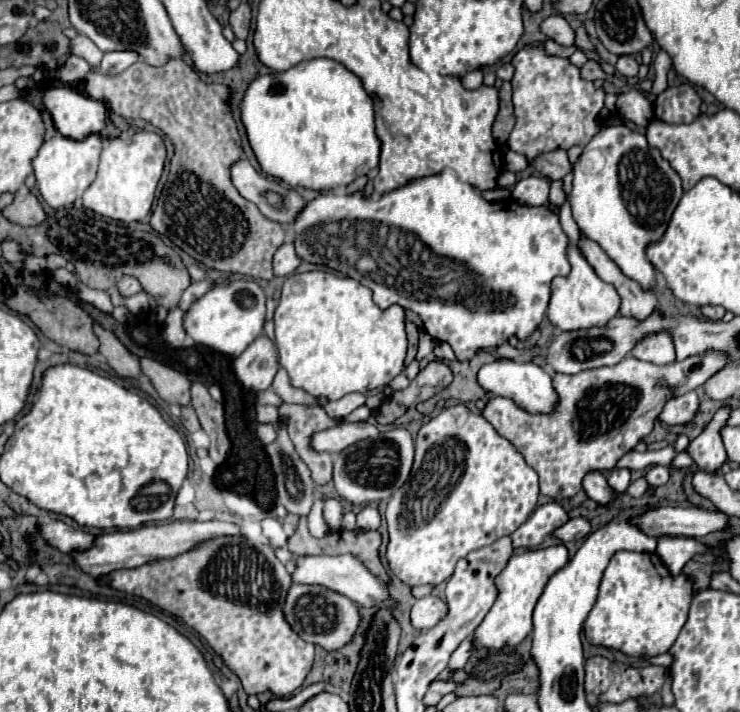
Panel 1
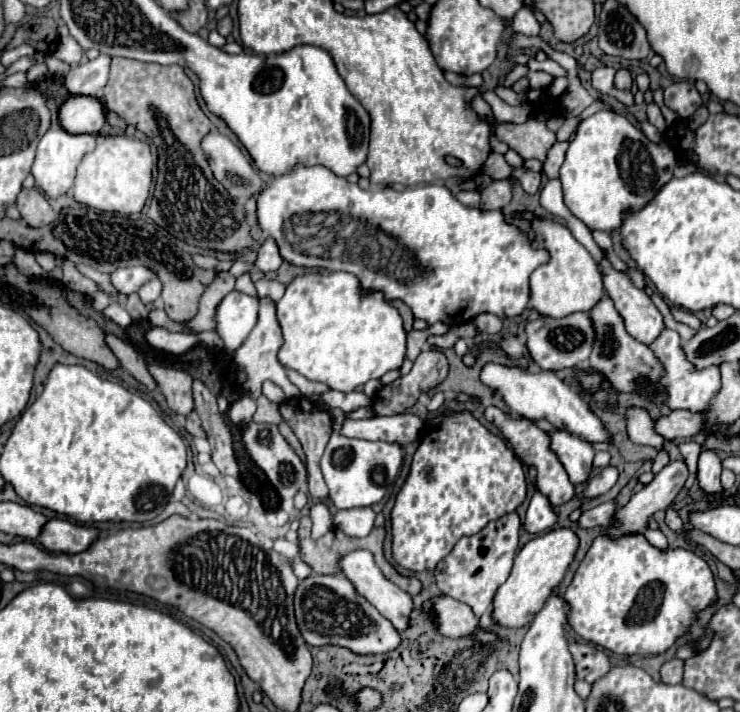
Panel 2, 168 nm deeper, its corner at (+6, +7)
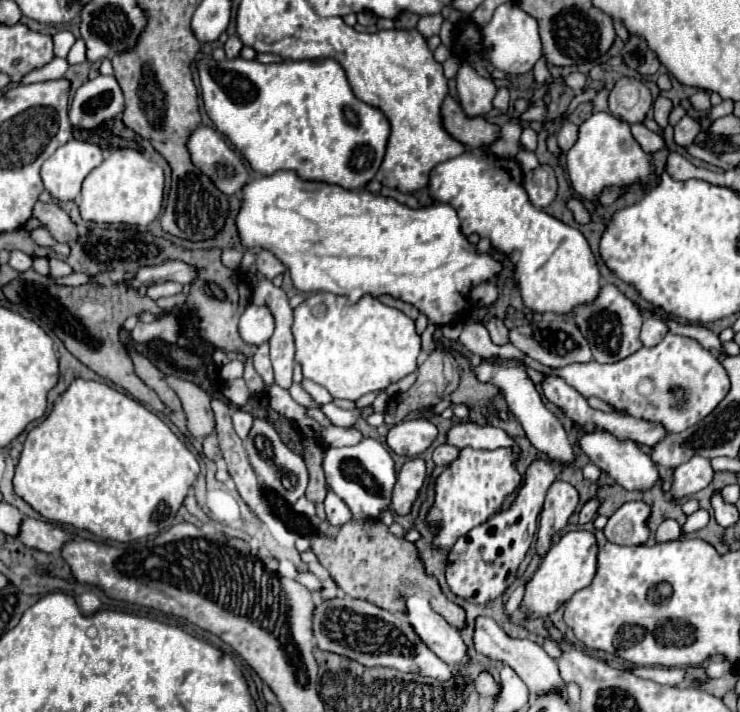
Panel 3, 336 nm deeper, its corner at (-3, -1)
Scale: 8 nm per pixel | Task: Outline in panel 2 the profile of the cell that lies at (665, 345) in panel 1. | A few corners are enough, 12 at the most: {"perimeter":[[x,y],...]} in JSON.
{"perimeter":[[599,261],[603,285],[625,329],[649,345],[665,329],[651,297],[625,271]]}

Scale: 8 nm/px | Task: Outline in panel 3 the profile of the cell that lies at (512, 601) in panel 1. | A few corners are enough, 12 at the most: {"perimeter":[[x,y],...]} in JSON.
{"perimeter":[[570,531],[526,585],[530,617],[552,615],[592,583],[598,543]]}

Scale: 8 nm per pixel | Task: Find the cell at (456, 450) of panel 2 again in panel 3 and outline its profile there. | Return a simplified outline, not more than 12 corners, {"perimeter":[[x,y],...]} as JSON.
{"perimeter":[[466,447],[436,481],[434,545],[492,517],[522,483],[510,447]]}

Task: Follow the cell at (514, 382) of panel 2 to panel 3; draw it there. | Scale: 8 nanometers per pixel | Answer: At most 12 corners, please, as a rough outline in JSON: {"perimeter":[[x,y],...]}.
{"perimeter":[[580,431],[590,461],[628,491],[660,481],[658,465],[632,441]]}

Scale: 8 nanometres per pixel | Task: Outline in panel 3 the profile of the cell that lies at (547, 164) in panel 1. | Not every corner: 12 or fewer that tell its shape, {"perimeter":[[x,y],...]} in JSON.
{"perimeter":[[446,95],[442,123],[464,147],[490,145],[496,125],[466,117],[458,101]]}

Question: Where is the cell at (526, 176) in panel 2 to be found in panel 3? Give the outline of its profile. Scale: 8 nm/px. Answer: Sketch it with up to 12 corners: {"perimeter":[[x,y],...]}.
{"perimeter":[[538,165],[524,175],[532,205],[554,201],[558,189],[554,169]]}

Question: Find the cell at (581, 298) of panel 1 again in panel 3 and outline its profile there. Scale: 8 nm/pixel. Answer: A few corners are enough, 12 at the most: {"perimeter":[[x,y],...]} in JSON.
{"perimeter":[[466,149],[428,191],[508,255],[528,309],[602,281],[588,241],[528,201],[514,157]]}

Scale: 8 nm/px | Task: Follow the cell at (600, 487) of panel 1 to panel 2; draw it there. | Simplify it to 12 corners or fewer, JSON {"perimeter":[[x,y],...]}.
{"perimeter":[[567,431],[551,435],[573,485],[587,483],[595,451]]}

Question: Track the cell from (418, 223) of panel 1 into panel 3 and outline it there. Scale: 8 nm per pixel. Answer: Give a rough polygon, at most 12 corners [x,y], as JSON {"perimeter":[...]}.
{"perimeter":[[278,171],[242,187],[242,247],[298,291],[388,293],[434,325],[502,269],[450,205]]}

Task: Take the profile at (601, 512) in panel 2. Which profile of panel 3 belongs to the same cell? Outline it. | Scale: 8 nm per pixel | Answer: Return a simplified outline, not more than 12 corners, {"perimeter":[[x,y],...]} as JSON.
{"perimeter":[[624,503],[604,527],[608,541],[640,545],[650,537],[652,509]]}

